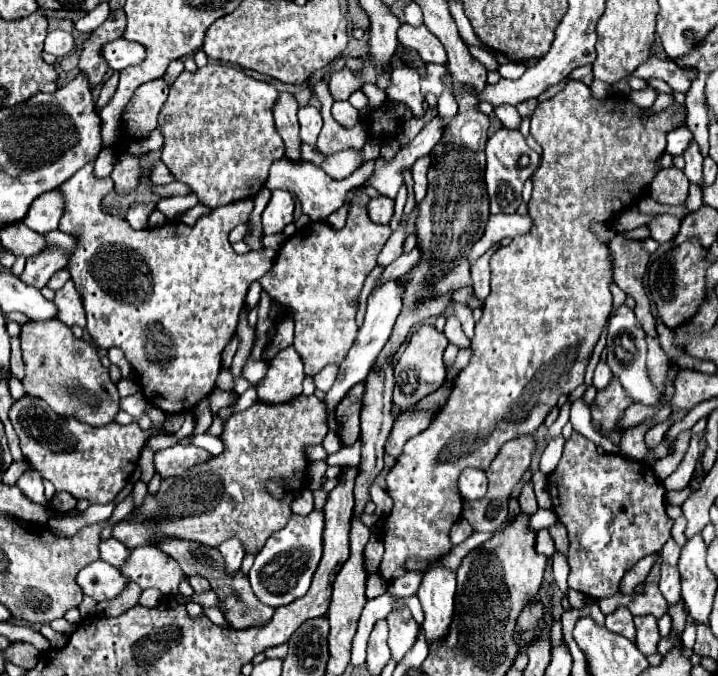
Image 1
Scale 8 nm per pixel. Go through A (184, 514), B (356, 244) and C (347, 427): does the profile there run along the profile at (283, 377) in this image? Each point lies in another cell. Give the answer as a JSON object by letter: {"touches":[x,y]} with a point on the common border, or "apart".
{"A":{"touches":[279,403]},"B":{"touches":[300,359]},"C":"apart"}

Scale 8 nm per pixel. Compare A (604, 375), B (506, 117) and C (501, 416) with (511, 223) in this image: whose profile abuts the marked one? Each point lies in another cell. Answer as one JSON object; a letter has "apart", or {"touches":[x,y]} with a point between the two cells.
{"A":"apart","B":"apart","C":{"touches":[526,231]}}

